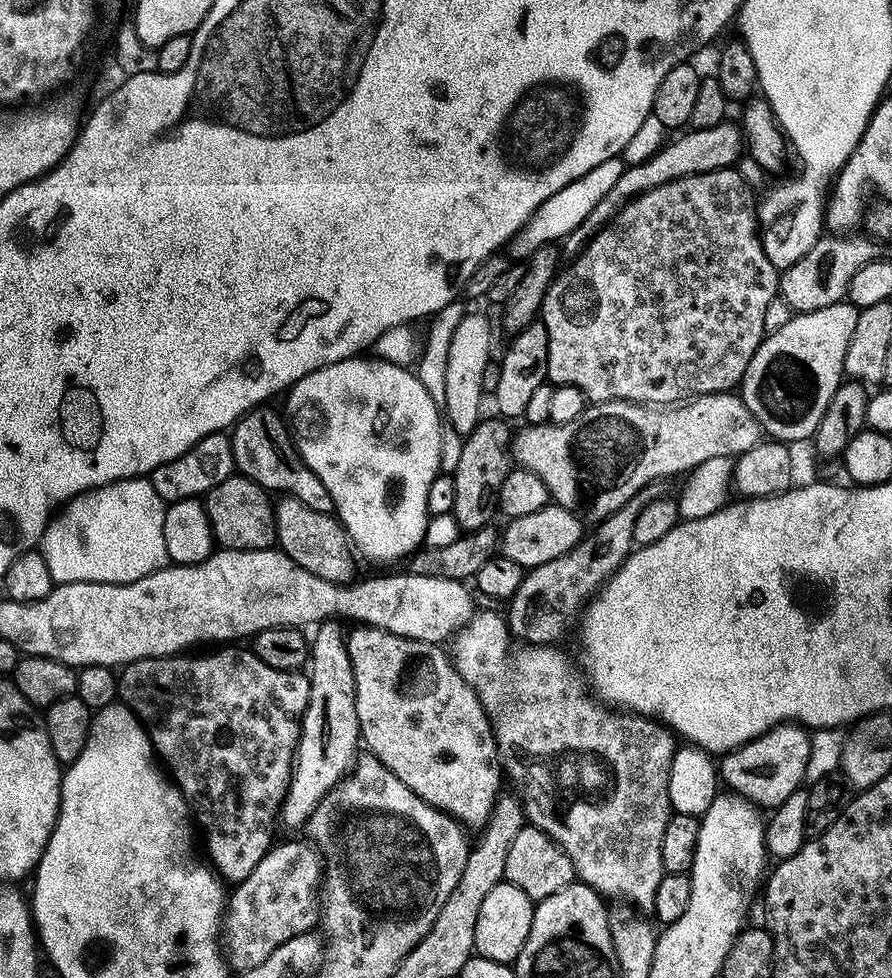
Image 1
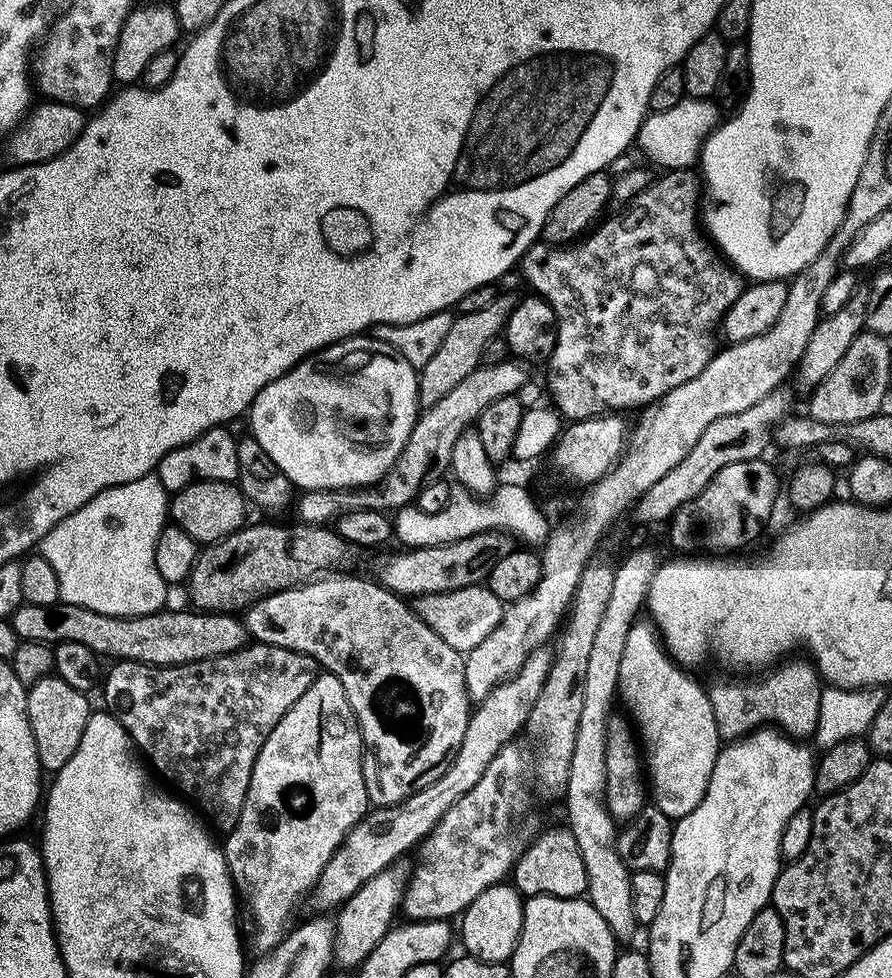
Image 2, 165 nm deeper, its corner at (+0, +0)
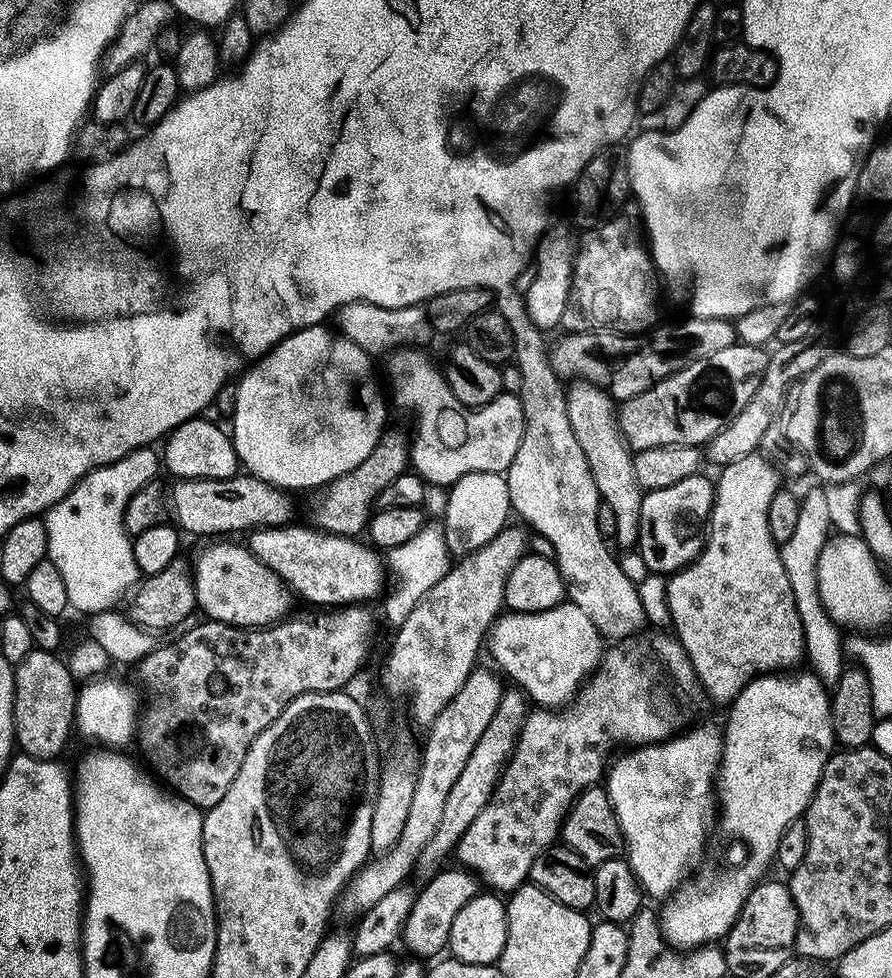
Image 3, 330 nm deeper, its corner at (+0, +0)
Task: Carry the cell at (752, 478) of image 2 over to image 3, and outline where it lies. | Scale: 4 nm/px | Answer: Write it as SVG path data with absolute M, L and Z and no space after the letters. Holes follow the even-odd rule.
M704 474L682 478L674 486L645 491L640 497L640 543L638 551L649 573L671 574L692 564L704 548L706 525L712 514L716 489Z

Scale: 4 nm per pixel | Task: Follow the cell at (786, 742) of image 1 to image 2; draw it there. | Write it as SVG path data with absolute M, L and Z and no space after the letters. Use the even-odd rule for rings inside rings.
M796 658L785 659L755 678L736 678L740 680L733 684L716 684L707 689L721 741L731 742L765 726L775 726L797 742L815 737L822 677L811 659L792 659Z

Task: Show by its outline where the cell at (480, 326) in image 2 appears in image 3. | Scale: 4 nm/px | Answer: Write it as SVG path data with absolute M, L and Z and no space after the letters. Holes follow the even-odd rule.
M389 427L370 450L370 454L354 470L342 474L337 480L330 481L324 485L319 493L320 498L312 510L311 523L321 532L328 532L331 536L359 537L368 527L368 522L372 518L374 505L378 494L394 478L398 478L403 472L410 468L410 436L406 431L399 432L398 429Z

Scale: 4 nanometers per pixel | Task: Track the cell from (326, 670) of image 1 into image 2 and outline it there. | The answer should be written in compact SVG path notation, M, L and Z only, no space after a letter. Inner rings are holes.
M321 671L316 677L316 681L306 690L306 694L302 694L302 698L298 698L298 702L294 702L294 706L290 706L290 710L286 710L286 714L278 722L278 726L274 726L274 730L270 730L270 734L266 738L266 742L258 750L258 758L252 767L250 774L250 782L248 783L248 792L244 796L244 805L240 811L238 822L227 833L228 836L222 840L222 851L224 861L228 867L228 873L232 876L232 886L236 889L238 897L238 920L242 925L242 936L245 941L248 940L256 948L261 948L261 953L267 954L273 948L279 946L280 941L286 935L286 927L284 923L292 916L292 911L296 908L296 903L303 898L304 895L311 893L316 885L316 879L320 876L322 870L326 866L326 862L330 862L330 858L336 853L340 844L346 837L348 832L358 821L363 820L370 808L368 798L368 787L364 781L364 766L366 763L366 749L364 740L360 736L360 727L356 724L354 714L350 710L350 702L346 698L346 690L342 690L342 682L332 672Z

